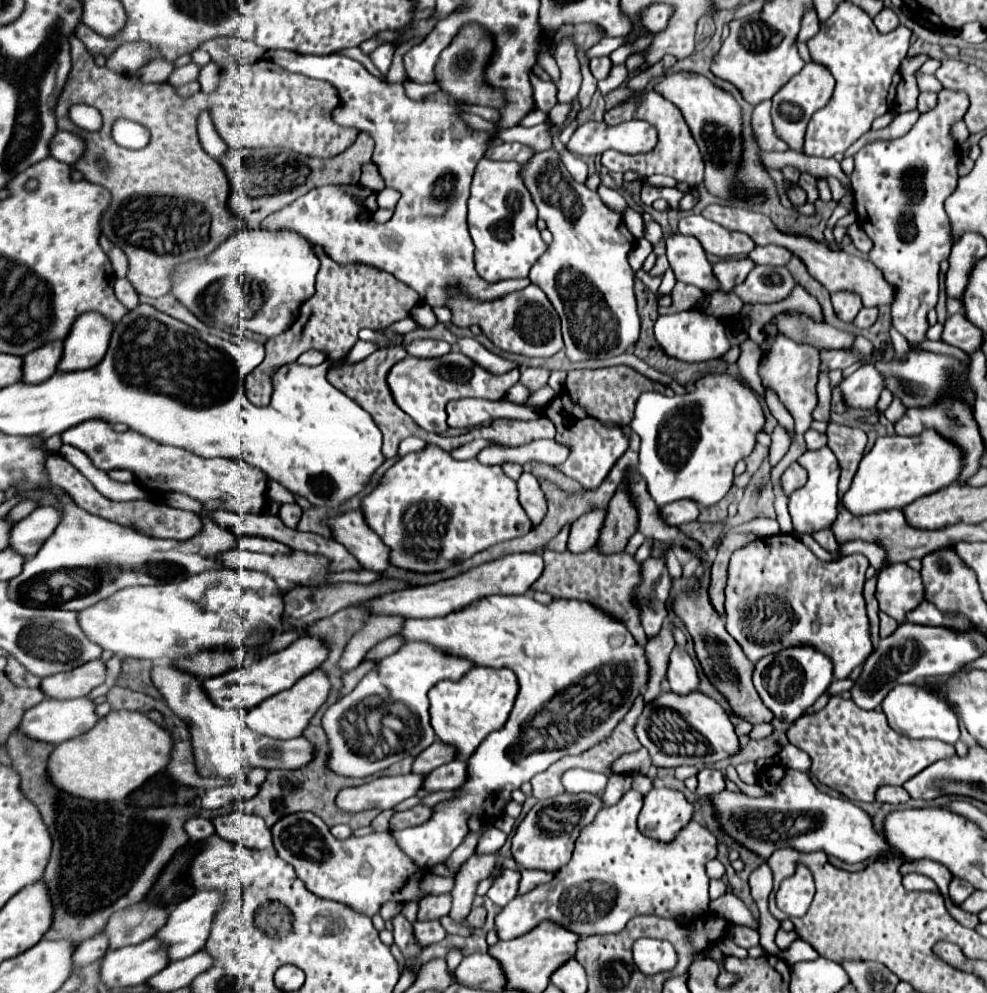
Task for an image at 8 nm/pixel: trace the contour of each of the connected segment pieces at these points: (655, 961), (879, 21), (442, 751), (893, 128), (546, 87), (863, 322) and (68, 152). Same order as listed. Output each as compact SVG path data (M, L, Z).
M640 938L632 946L632 954L640 972L648 976L654 976L658 972L670 972L678 962L678 954L674 946L666 940Z
M884 8L876 18L874 18L874 26L878 28L878 32L886 34L886 32L892 32L894 28L898 28L898 16L894 14L894 10L890 8Z
M434 742L434 746L426 748L422 754L418 754L418 758L414 760L414 766L412 766L412 772L416 774L430 774L434 768L442 766L442 764L448 764L456 758L456 748L450 746L450 744L444 744L444 742Z
M910 110L910 112L904 112L904 114L898 114L888 128L884 128L884 130L872 130L872 132L864 134L864 136L856 142L856 146L846 152L846 156L854 156L866 142L870 142L870 138L898 138L900 134L906 134L906 132L916 124L918 116L920 116L918 110Z
M530 72L530 82L534 86L534 100L536 100L536 108L548 112L554 104L556 104L556 86L552 82L544 82L538 76L534 76Z
M862 308L860 314L854 320L854 326L860 328L860 330L870 328L876 322L876 316L878 316L878 308Z
M56 132L50 144L50 156L70 166L82 158L84 150L86 150L86 142L78 134L72 134L72 132Z

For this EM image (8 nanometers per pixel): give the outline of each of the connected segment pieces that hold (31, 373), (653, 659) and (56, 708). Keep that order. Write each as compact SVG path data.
M54 340L38 350L32 350L30 354L24 356L24 368L22 368L22 380L24 382L44 382L50 378L50 374L56 372L56 366L62 358L64 352L64 342Z
M664 624L660 634L650 638L646 644L646 652L650 656L650 682L648 688L644 692L644 702L650 704L652 700L656 700L660 696L660 684L666 676L666 668L668 668L668 654L672 652L672 648L676 646L674 642L674 624Z
M88 696L82 698L70 698L70 700L54 700L54 698L46 698L44 702L40 702L38 706L30 708L22 722L20 722L20 730L24 734L30 734L32 738L38 738L42 742L54 742L60 744L64 740L70 740L74 736L80 736L84 732L88 732L90 728L94 728L94 724L98 722L98 714L96 714L96 704L94 700L90 700Z

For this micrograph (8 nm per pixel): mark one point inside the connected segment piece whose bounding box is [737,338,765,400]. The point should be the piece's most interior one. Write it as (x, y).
(748, 360)

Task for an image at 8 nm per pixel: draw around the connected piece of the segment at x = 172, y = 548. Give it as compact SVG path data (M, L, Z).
M52 488L50 494L58 498L64 510L60 528L48 538L36 556L24 562L22 574L12 578L8 588L8 596L14 602L24 602L30 608L80 612L128 586L180 582L192 574L216 570L220 564L214 560L214 554L238 546L238 536L218 530L218 526L214 526L214 522L206 522L206 518L202 518L204 530L196 538L186 542L158 540L78 508L60 488Z

